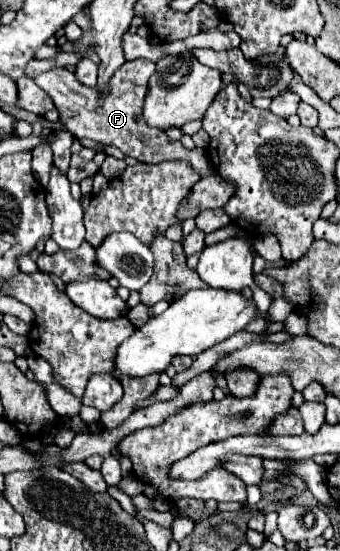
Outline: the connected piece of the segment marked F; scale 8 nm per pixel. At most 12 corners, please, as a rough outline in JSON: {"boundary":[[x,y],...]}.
{"boundary":[[125,62],[109,94],[67,68],[39,74],[75,138],[119,148],[139,162],[189,160],[209,176],[187,150],[143,120],[155,64]]}

